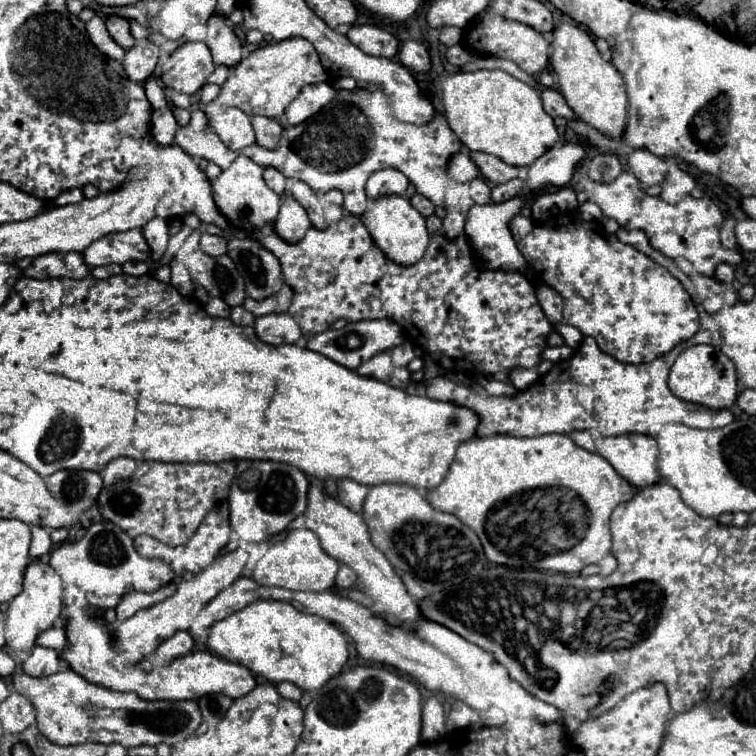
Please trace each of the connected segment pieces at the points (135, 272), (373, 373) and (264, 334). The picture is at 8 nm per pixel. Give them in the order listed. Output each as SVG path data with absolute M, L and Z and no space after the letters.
M128 261L128 263L124 263L124 265L122 265L122 271L124 271L126 275L140 277L149 273L149 264L140 261L139 262Z
M380 351L376 353L374 357L370 357L368 361L364 361L360 367L358 367L358 373L364 375L364 377L374 377L378 381L390 381L390 375L392 375L392 357L390 357L390 351Z
M268 313L256 317L254 329L256 337L270 345L296 343L302 337L302 329L298 329L298 323L290 317L290 313Z

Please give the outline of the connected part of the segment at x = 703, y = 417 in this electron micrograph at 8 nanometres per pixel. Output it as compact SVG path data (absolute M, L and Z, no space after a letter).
M620 229L616 233L616 237L626 243L626 245L632 245L634 249L638 249L640 253L652 257L658 265L666 267L682 285L688 293L692 293L692 299L696 303L696 309L700 311L700 321L702 321L702 327L700 331L690 339L690 341L684 341L680 345L676 345L670 353L650 361L650 363L640 363L640 365L632 365L632 363L622 363L622 361L616 361L614 357L610 357L608 353L600 351L596 341L592 337L584 337L582 345L578 347L576 355L572 355L568 359L568 379L578 383L578 385L588 385L592 387L592 391L596 393L596 405L594 405L594 417L598 419L600 423L600 435L624 435L624 433L644 433L644 435L656 435L666 423L684 423L688 427L698 427L698 429L716 429L716 427L724 427L728 425L730 421L734 421L733 414L730 413L730 409L700 409L700 407L692 407L690 403L678 399L676 395L672 395L672 391L668 389L668 373L670 373L670 367L674 363L674 359L688 347L692 345L698 345L698 343L706 343L706 345L714 345L714 347L720 347L722 345L722 329L718 327L718 323L714 321L714 317L710 313L706 313L702 309L702 303L698 301L696 297L696 289L694 289L694 283L692 279L676 265L674 259L670 257L664 257L662 253L658 253L656 249L650 247L646 235L640 231L640 229Z

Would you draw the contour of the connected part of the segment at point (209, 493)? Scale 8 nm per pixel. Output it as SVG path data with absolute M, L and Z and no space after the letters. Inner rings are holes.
M140 461L130 481L102 489L98 507L114 525L122 527L130 537L152 535L166 545L182 545L198 529L204 515L222 499L232 483L234 463L162 463Z

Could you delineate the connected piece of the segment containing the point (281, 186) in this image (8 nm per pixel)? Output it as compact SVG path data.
M270 167L264 169L264 181L278 195L282 195L286 191L286 187L288 187L288 179L278 169L270 169Z

